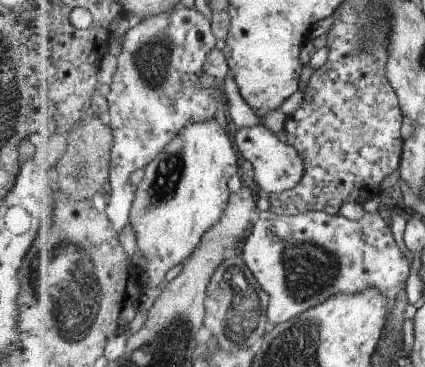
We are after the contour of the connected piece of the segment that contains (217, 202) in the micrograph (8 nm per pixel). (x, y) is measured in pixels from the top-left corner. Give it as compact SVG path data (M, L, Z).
M215 119L207 120L207 122L195 122L195 124L186 126L186 128L183 129L177 137L175 137L175 140L167 146L166 150L163 150L158 157L155 157L155 160L153 160L149 166L146 166L142 181L136 186L137 194L130 212L130 224L132 225L134 236L136 237L138 251L146 258L147 261L145 273L147 274L148 288L155 289L160 283L163 284L165 276L167 276L167 272L169 272L173 266L183 264L183 262L185 262L191 254L194 254L195 249L199 246L199 242L201 242L203 237L207 235L207 232L211 229L211 226L215 226L215 224L221 220L223 212L225 212L227 204L229 204L231 198L231 192L229 192L229 182L231 182L231 178L238 176L237 174L239 174L240 166L239 156L237 156L235 146L233 146L233 141L235 141L232 137L233 128L230 124L227 127L228 128L226 130L223 130L224 128L222 128L219 125L219 122Z

